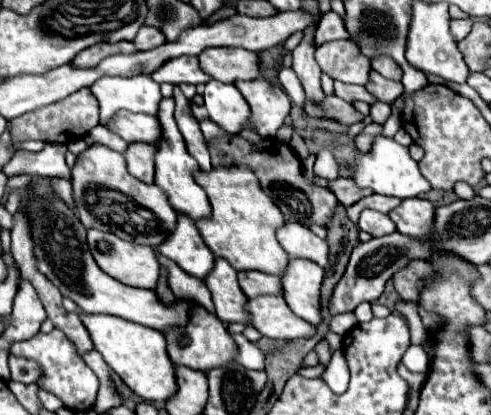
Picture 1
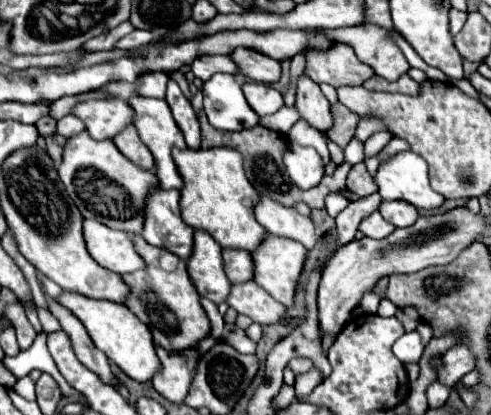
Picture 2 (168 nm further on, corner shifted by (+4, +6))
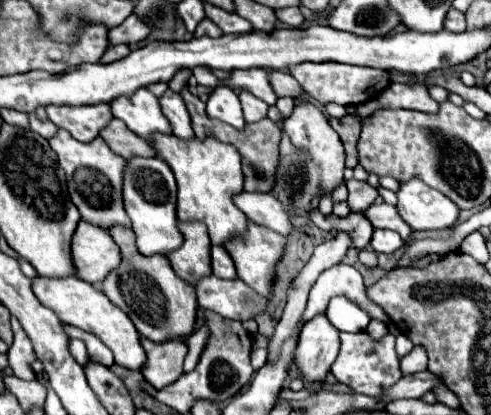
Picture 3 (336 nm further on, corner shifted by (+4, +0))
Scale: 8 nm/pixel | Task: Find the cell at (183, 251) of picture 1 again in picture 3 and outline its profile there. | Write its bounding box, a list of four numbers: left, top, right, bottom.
[124,158,184,256]

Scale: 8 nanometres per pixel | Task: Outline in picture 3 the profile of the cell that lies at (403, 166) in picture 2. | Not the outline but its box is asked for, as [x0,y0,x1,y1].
[396,178,458,230]

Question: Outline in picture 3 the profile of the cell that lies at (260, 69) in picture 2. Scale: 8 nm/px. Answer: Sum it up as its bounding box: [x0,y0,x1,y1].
[268,70,302,98]

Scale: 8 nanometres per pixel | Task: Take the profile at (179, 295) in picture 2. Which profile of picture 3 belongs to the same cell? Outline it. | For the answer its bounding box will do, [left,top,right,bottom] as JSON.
[102,226,198,342]

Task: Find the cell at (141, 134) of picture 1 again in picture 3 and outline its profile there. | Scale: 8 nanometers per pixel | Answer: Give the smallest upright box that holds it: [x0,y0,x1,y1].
[46,104,114,142]

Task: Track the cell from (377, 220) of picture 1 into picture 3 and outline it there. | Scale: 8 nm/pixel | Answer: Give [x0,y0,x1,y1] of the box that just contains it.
[370,228,404,254]

